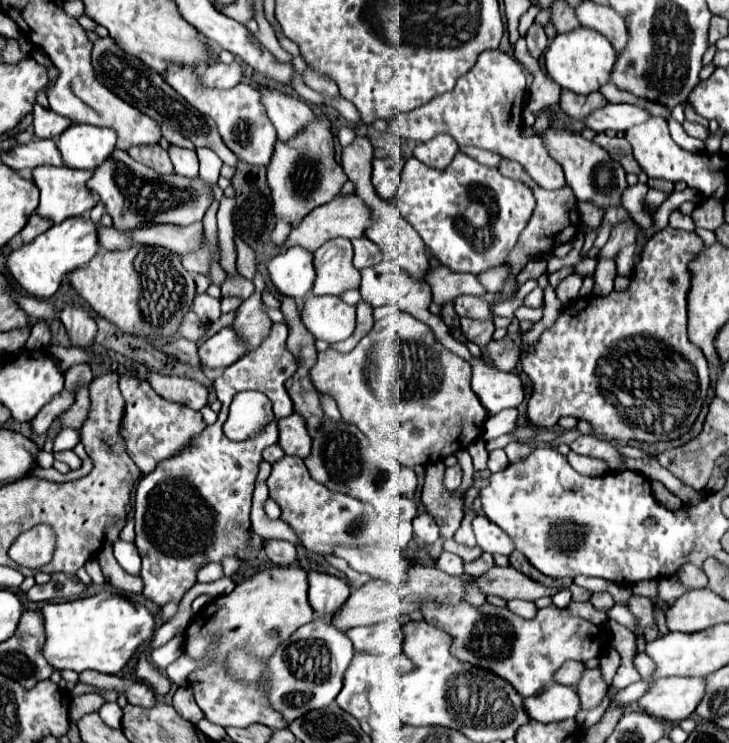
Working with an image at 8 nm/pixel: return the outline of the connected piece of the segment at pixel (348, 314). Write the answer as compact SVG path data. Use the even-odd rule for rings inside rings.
M308 295L302 307L302 323L316 339L326 343L344 341L356 327L356 307L334 295Z

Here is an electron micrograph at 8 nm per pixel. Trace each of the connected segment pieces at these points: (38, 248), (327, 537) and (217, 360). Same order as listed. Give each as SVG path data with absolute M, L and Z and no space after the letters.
M68 217L58 225L52 225L46 233L36 237L30 245L22 245L8 257L8 271L14 281L30 295L38 299L52 297L66 273L86 265L100 251L98 243L98 223L88 217Z
M282 457L280 461L276 461L272 465L272 475L268 477L268 487L270 487L270 497L282 507L282 521L286 521L292 531L296 533L296 537L300 539L300 543L316 553L316 555L334 555L334 547L360 547L366 545L366 515L370 515L372 505L362 503L350 495L344 493L336 493L326 489L322 483L314 481L304 465L304 461L300 457Z
M226 327L200 345L200 359L206 369L226 369L246 355L246 343L234 327Z

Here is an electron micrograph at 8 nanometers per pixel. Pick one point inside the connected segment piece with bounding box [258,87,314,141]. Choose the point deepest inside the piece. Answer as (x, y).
(289, 115)

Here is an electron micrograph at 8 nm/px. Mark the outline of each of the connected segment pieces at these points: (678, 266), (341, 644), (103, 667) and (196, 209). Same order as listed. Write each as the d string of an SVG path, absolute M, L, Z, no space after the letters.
M666 227L662 231L658 231L650 243L646 245L644 253L642 253L642 259L636 263L634 267L634 273L630 277L630 285L628 289L624 291L612 291L610 295L606 297L598 297L598 295L590 295L590 297L580 297L578 303L568 303L564 305L558 321L554 323L552 329L544 331L540 341L538 341L538 347L532 355L524 355L522 359L522 369L528 373L530 381L532 381L532 397L527 404L526 415L528 415L528 421L534 425L534 427L542 427L542 429L550 429L558 423L560 417L576 417L576 419L584 419L592 425L594 429L594 435L600 435L608 441L630 441L630 439L636 439L636 441L646 441L646 443L658 443L658 441L672 441L672 439L678 439L682 437L684 433L688 433L702 409L702 403L706 399L706 391L708 391L708 385L710 385L710 379L708 379L708 363L706 363L706 357L702 353L700 347L696 347L694 343L690 343L688 339L688 333L686 333L686 295L688 295L688 289L690 289L690 273L688 273L688 263L696 257L698 251L702 251L704 243L702 239L692 231L684 231L684 229L672 229L672 227Z
M316 619L300 627L286 643L282 643L282 647L278 647L270 661L258 661L252 655L246 655L246 651L232 651L228 655L228 665L236 677L250 683L262 683L262 677L268 673L268 699L272 707L276 707L276 711L280 711L284 719L292 723L304 713L312 709L322 709L336 699L342 689L344 671L348 669L352 657L352 641L334 625Z
M108 591L76 601L46 603L40 613L44 617L46 633L44 655L58 671L72 669L82 673L86 669L94 669L116 675L128 663L134 651L154 635L154 619L146 607L134 605L118 595L110 597Z
M116 149L94 171L88 187L100 195L108 215L112 215L114 219L114 227L124 233L150 223L192 225L196 221L202 221L206 207L210 205L212 191L212 187L200 177L188 179L182 175L158 175L156 171L150 171L150 167L134 161L126 151L120 149Z

